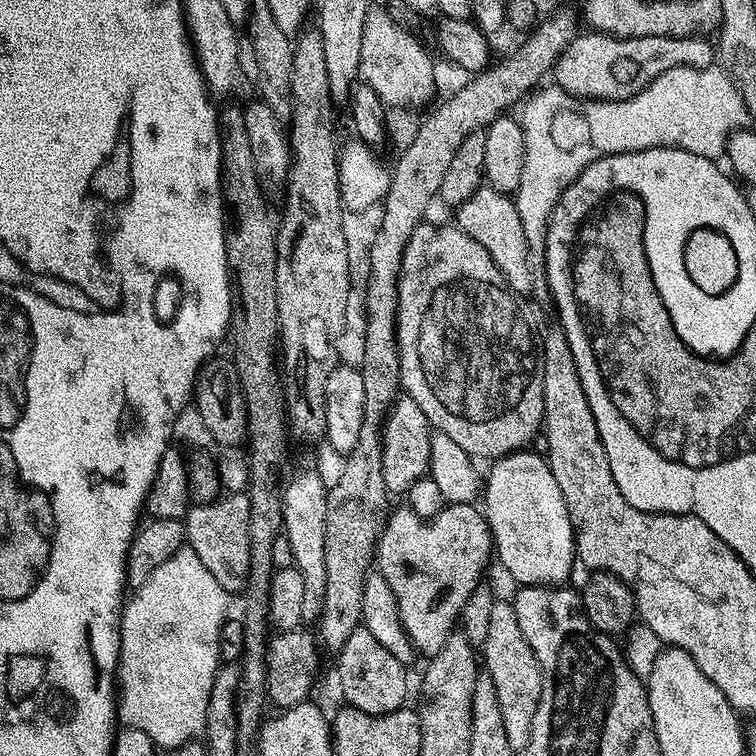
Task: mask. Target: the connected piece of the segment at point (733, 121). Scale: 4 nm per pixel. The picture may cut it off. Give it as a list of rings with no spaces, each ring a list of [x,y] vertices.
[[[720,66],[671,68],[652,79],[637,96],[625,100],[582,100],[566,96],[561,98],[560,104],[556,104],[556,100],[534,100],[529,95],[519,112],[520,129],[524,132],[524,165],[514,199],[518,218],[522,218],[522,230],[526,230],[528,261],[532,267],[533,281],[545,279],[544,247],[552,207],[587,164],[592,164],[603,156],[647,148],[681,148],[690,150],[690,154],[704,156],[707,160],[716,160],[725,155],[731,132],[735,132],[737,128],[747,128],[750,124],[742,94],[738,94],[732,77]]]

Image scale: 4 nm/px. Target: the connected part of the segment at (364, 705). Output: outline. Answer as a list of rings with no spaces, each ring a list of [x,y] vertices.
[[[363,626],[356,628],[340,647],[336,660],[336,680],[340,683],[343,703],[349,708],[357,708],[366,714],[381,716],[387,712],[397,712],[405,707],[404,695],[408,692],[406,666],[370,634]]]

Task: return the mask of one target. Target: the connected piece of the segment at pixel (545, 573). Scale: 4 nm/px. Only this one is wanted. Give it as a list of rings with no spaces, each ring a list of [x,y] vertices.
[[[521,450],[509,456],[501,456],[489,470],[482,484],[482,511],[488,521],[488,529],[492,532],[492,546],[495,559],[513,576],[517,585],[543,584],[560,586],[572,572],[572,563],[577,563],[576,535],[572,533],[570,514],[566,510],[566,502],[562,498],[562,490],[558,490],[558,481],[550,470],[547,459],[536,452]]]

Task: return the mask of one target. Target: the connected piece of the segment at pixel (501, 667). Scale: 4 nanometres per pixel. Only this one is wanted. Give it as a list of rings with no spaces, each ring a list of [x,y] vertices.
[[[497,599],[490,610],[485,642],[482,645],[482,668],[494,682],[494,694],[498,694],[498,707],[502,710],[502,723],[506,726],[506,738],[513,753],[520,753],[530,742],[530,726],[534,722],[534,710],[542,694],[542,674],[530,642],[526,642],[522,629],[518,627],[511,603],[507,599]]]

